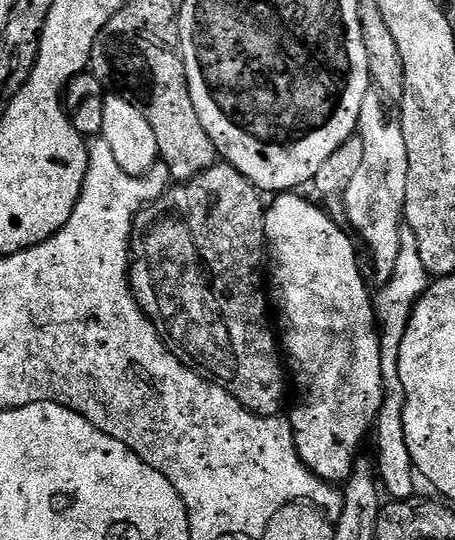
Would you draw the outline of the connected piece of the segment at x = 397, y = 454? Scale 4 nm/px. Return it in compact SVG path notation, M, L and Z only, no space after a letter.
M404 253L395 266L395 276L391 283L377 294L377 329L379 331L379 343L381 344L381 356L383 357L383 408L377 419L377 434L379 430L379 470L377 466L377 478L384 487L387 486L411 486L417 479L415 462L411 459L411 453L407 447L407 437L403 427L403 409L407 403L407 393L405 384L399 375L399 353L403 347L403 341L407 335L407 326L411 323L411 312L415 309L416 302L425 293L425 283L428 281L429 274L425 269L425 263L418 253Z

